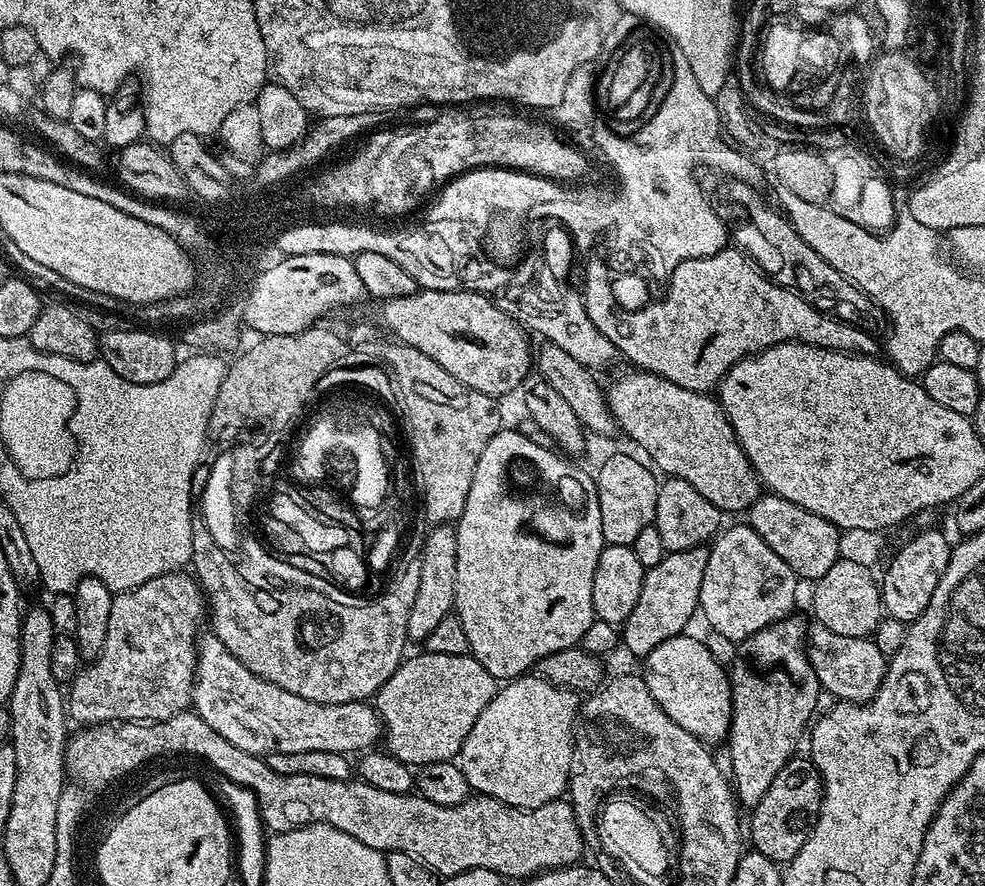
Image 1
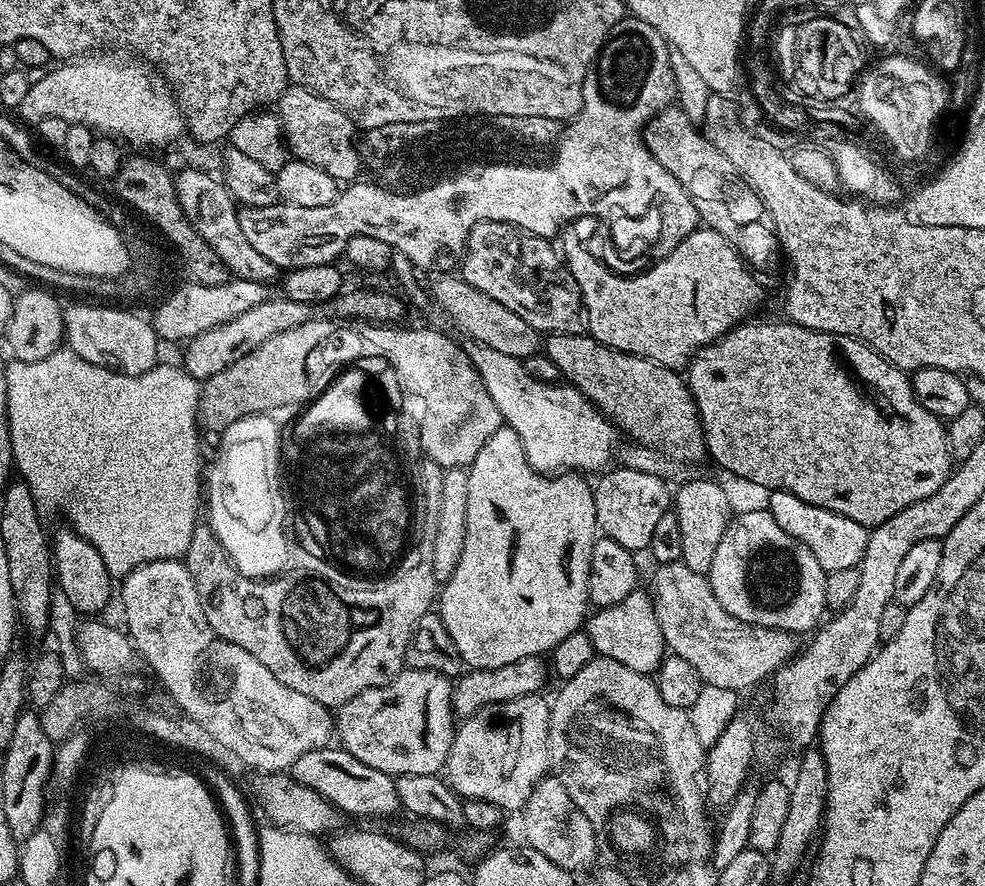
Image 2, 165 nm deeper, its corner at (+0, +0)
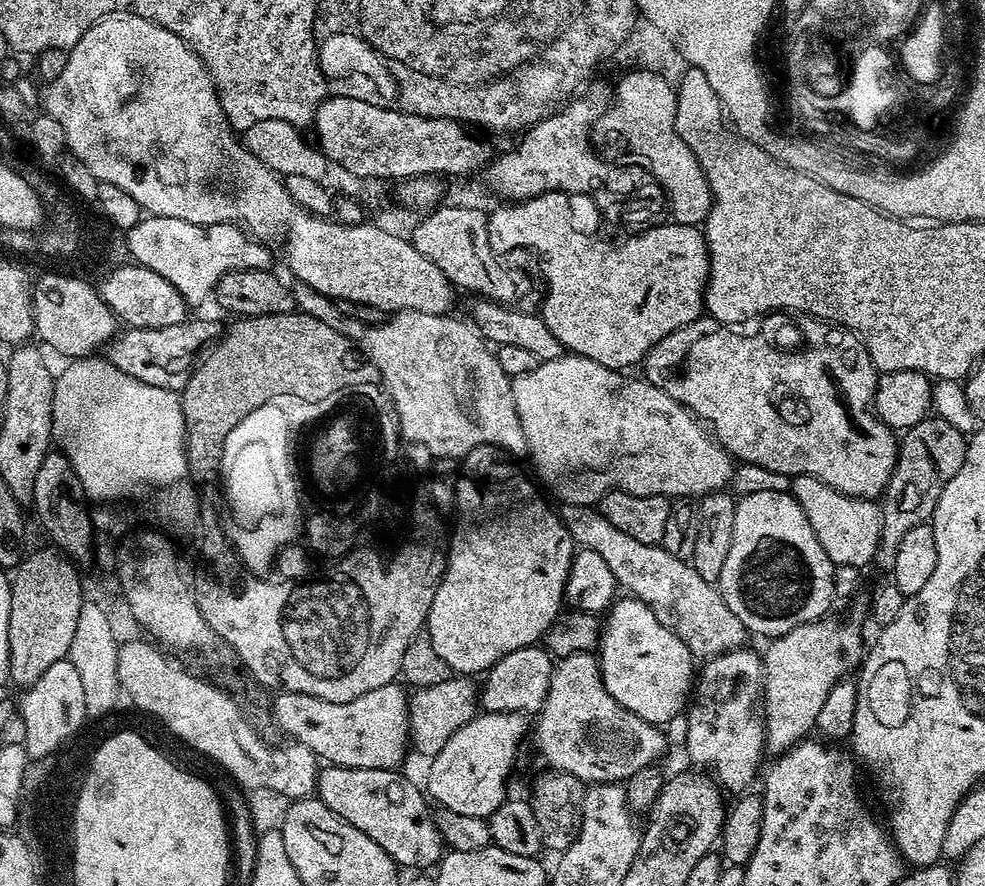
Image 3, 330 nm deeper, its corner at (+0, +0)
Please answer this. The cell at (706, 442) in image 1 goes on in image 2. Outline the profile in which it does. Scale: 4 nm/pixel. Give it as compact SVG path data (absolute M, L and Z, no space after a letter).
M551 333L551 335L543 341L542 352L543 355L548 356L550 361L554 362L561 377L563 377L567 383L571 384L572 387L577 388L577 390L583 394L583 396L585 396L587 400L600 411L600 413L608 417L608 419L616 425L617 429L619 429L623 435L625 432L626 435L633 436L631 439L635 441L637 445L656 448L658 451L664 452L670 459L685 460L689 462L700 462L700 459L705 459L706 449L704 446L704 427L700 425L700 411L696 408L696 401L692 398L692 391L689 390L685 377L681 375L679 371L662 366L658 362L648 360L644 356L635 356L629 352L619 352L618 350L614 350L610 346L598 342L593 336L587 334Z

